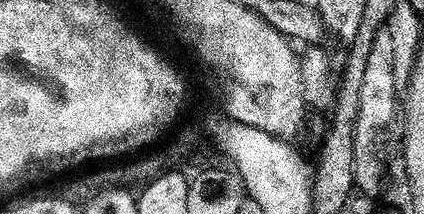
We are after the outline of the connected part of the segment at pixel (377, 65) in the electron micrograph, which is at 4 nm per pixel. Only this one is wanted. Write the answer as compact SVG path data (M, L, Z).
M386 27L378 29L373 35L373 47L369 47L369 59L365 59L365 79L361 79L359 106L355 119L355 162L353 175L355 189L367 197L375 197L383 189L383 161L379 158L379 136L383 128L395 117L395 100L393 79L392 36Z

